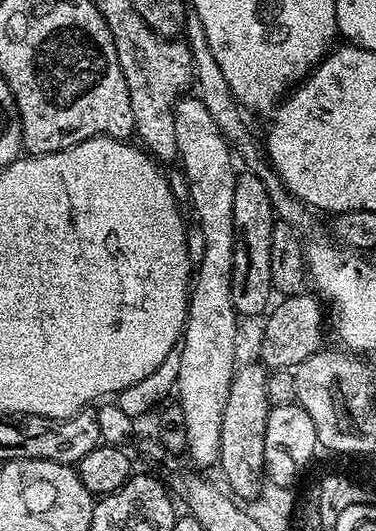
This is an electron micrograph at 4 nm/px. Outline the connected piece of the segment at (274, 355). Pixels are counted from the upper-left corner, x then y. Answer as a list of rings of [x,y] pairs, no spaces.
[[[312,291],[295,293],[278,301],[271,306],[270,312],[265,316],[266,329],[263,332],[258,357],[269,370],[292,371],[308,356],[320,351],[325,344],[323,341],[326,309],[321,298]]]

